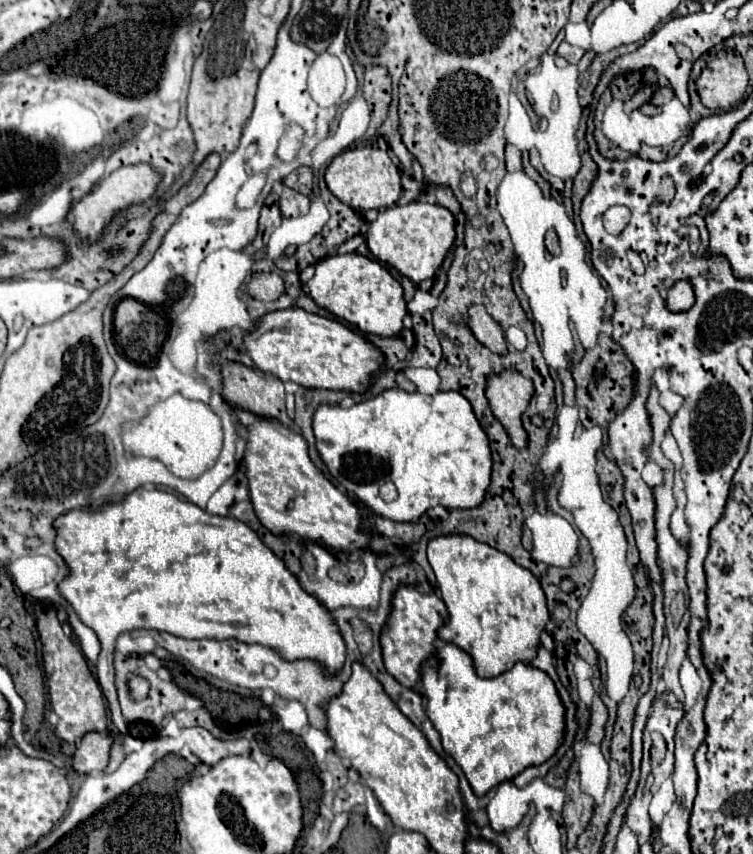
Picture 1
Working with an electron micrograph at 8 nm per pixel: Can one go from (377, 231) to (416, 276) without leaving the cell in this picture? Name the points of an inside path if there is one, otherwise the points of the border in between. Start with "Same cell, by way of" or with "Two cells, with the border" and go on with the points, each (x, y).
Same cell, by way of (392, 253)

